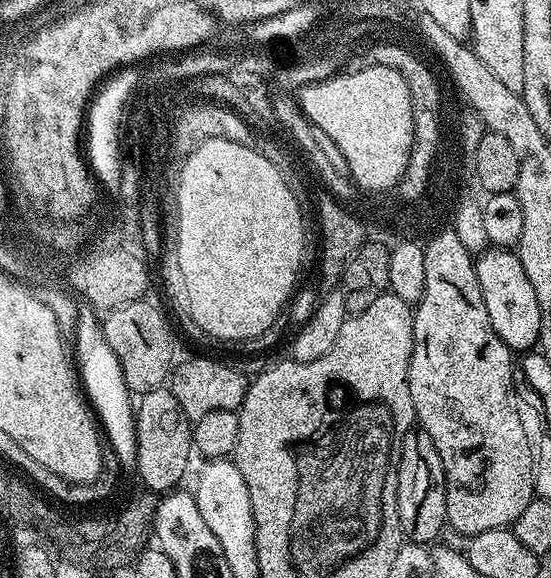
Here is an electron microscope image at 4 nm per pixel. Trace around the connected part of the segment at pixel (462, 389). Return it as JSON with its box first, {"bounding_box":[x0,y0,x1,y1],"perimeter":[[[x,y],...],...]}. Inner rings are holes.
{"bounding_box":[408,228,534,536],"perimeter":[[[452,228],[442,230],[430,243],[424,246],[424,292],[422,298],[417,302],[414,310],[414,347],[410,357],[410,371],[408,372],[408,384],[412,392],[412,404],[414,405],[414,417],[417,425],[436,444],[436,452],[440,452],[440,460],[446,477],[446,521],[449,529],[455,530],[458,534],[473,536],[480,532],[489,530],[500,530],[513,527],[514,521],[528,508],[528,504],[534,501],[534,456],[530,449],[530,441],[526,435],[526,423],[519,411],[516,409],[516,402],[512,395],[516,390],[516,362],[512,352],[496,336],[496,328],[492,328],[492,320],[488,320],[488,308],[484,308],[484,296],[480,284],[476,280],[475,259],[464,244],[456,236]]]}

